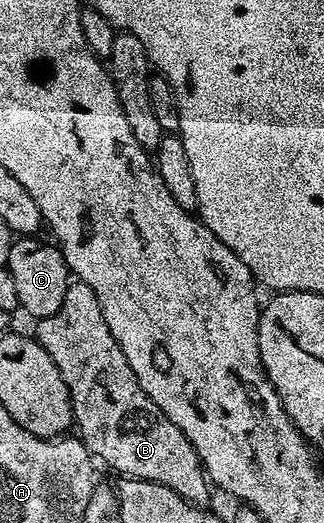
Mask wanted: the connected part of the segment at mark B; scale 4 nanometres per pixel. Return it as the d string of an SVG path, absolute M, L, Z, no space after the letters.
M81 282L68 283L61 310L42 317L36 324L39 325L33 329L33 335L45 354L53 358L71 391L77 436L92 457L104 460L113 471L120 472L120 477L157 482L177 490L190 504L206 505L213 488L195 447L169 422L157 402L141 390L133 366L129 366L125 354L121 354L121 346L109 334L95 291Z

